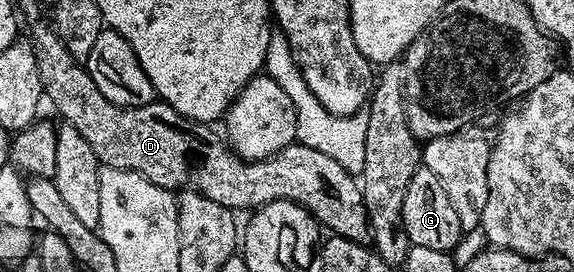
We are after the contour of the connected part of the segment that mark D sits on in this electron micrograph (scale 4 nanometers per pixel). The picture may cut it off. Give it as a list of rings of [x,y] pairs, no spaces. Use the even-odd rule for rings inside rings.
[[[43,20],[32,22],[29,43],[37,58],[37,74],[41,74],[41,86],[46,103],[48,105],[51,103],[63,115],[62,123],[73,126],[73,130],[77,130],[77,134],[81,134],[81,138],[89,142],[89,147],[93,150],[93,154],[97,154],[102,167],[140,172],[159,188],[190,189],[192,192],[200,192],[205,198],[213,198],[213,202],[232,210],[240,210],[239,208],[254,210],[274,200],[300,203],[310,212],[315,223],[328,233],[358,244],[368,243],[369,225],[360,181],[343,166],[333,162],[333,158],[321,154],[321,150],[309,150],[309,146],[292,142],[265,160],[242,160],[231,151],[226,139],[220,133],[218,136],[217,133],[210,132],[212,130],[210,127],[183,119],[175,113],[173,106],[156,102],[140,108],[122,108],[109,102],[109,98],[105,98],[105,94],[97,90],[86,67],[75,60],[73,54],[69,54],[65,42],[48,21],[47,24]]]

